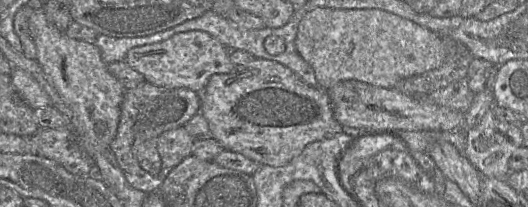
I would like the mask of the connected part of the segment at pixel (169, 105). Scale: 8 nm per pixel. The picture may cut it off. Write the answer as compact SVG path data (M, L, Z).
M187 88L173 89L157 99L139 107L134 126L133 154L140 167L152 175L161 168L161 159L157 151L157 139L165 131L183 126L200 108L200 94Z

